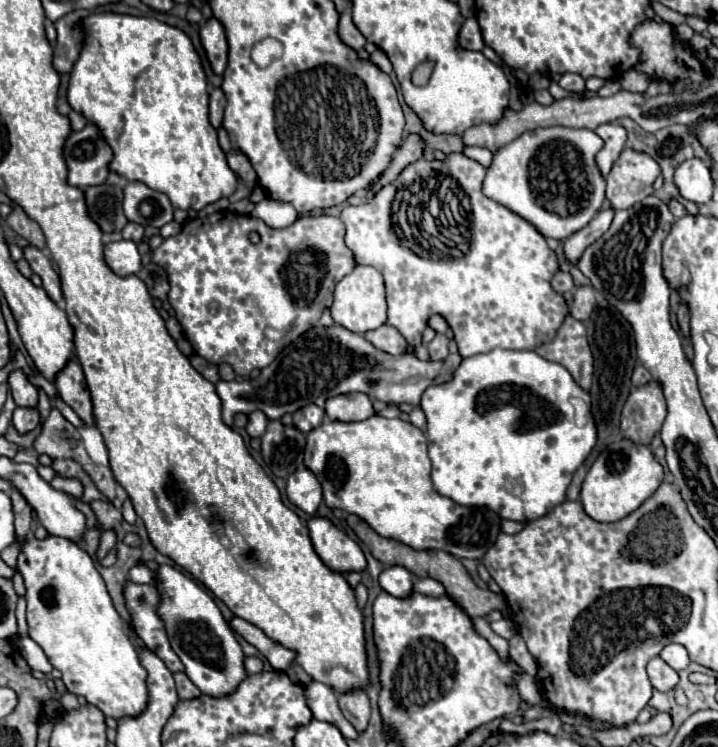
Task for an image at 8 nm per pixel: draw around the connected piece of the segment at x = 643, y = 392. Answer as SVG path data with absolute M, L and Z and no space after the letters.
M648 381L646 385L632 389L622 409L622 431L630 441L650 445L650 439L660 431L664 419L666 399L660 391L660 383Z

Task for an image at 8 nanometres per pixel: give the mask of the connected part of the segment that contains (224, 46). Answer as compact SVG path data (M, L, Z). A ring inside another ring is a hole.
M210 17L200 29L200 39L214 73L222 75L228 61L228 41L222 23L216 17Z

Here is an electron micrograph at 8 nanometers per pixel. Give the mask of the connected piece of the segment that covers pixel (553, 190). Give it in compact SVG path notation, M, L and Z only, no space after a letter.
M546 127L522 133L514 143L498 149L494 161L486 173L484 195L504 207L514 215L520 215L524 221L532 223L540 235L546 239L564 241L572 233L586 227L604 203L606 179L596 167L596 153L604 147L604 141L590 129L570 129L570 127Z

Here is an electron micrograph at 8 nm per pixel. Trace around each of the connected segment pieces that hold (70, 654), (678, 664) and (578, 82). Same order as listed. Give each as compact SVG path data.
M54 537L48 539L26 539L20 557L18 571L24 575L26 583L26 619L28 619L28 635L34 639L42 651L46 653L50 665L62 673L62 681L68 691L74 695L82 695L88 703L96 705L106 717L122 719L122 717L138 717L146 711L148 705L148 687L146 687L146 669L140 663L138 649L130 641L124 631L122 619L112 605L112 599L106 591L106 585L96 571L88 553L72 543L70 539Z
M670 643L666 645L662 651L660 651L660 657L676 671L682 671L688 667L690 663L690 657L688 657L688 651L684 645L676 645L676 643Z
M562 73L558 85L564 87L564 89L570 89L570 91L576 91L576 93L580 93L580 95L582 95L584 89L586 89L584 79L582 79L578 73Z

